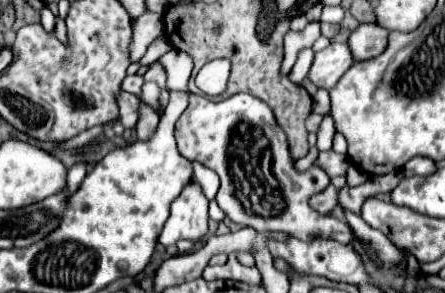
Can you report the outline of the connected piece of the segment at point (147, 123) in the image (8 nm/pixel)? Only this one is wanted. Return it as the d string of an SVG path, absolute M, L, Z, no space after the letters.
M139 98L139 122L135 126L137 130L137 140L149 140L159 124L159 114L149 106L145 104L141 98Z

